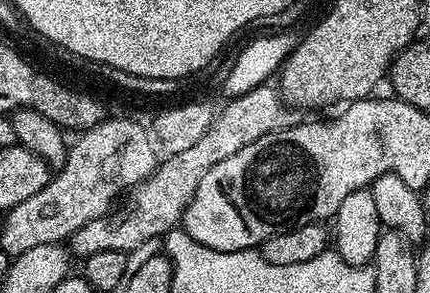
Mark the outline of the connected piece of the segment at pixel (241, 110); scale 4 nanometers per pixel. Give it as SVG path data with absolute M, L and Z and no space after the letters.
M270 83L256 86L239 97L229 98L225 103L227 105L222 110L217 110L208 131L204 131L199 141L188 147L188 151L169 154L163 165L161 162L150 176L125 194L121 204L73 233L68 242L69 252L78 259L96 255L96 251L120 251L130 255L133 249L157 237L158 240L165 238L181 222L182 212L188 207L200 179L204 179L213 165L220 163L220 159L228 159L228 155L236 155L240 147L248 147L248 143L256 143L256 139L286 128L292 121L291 110L282 100L279 90Z

